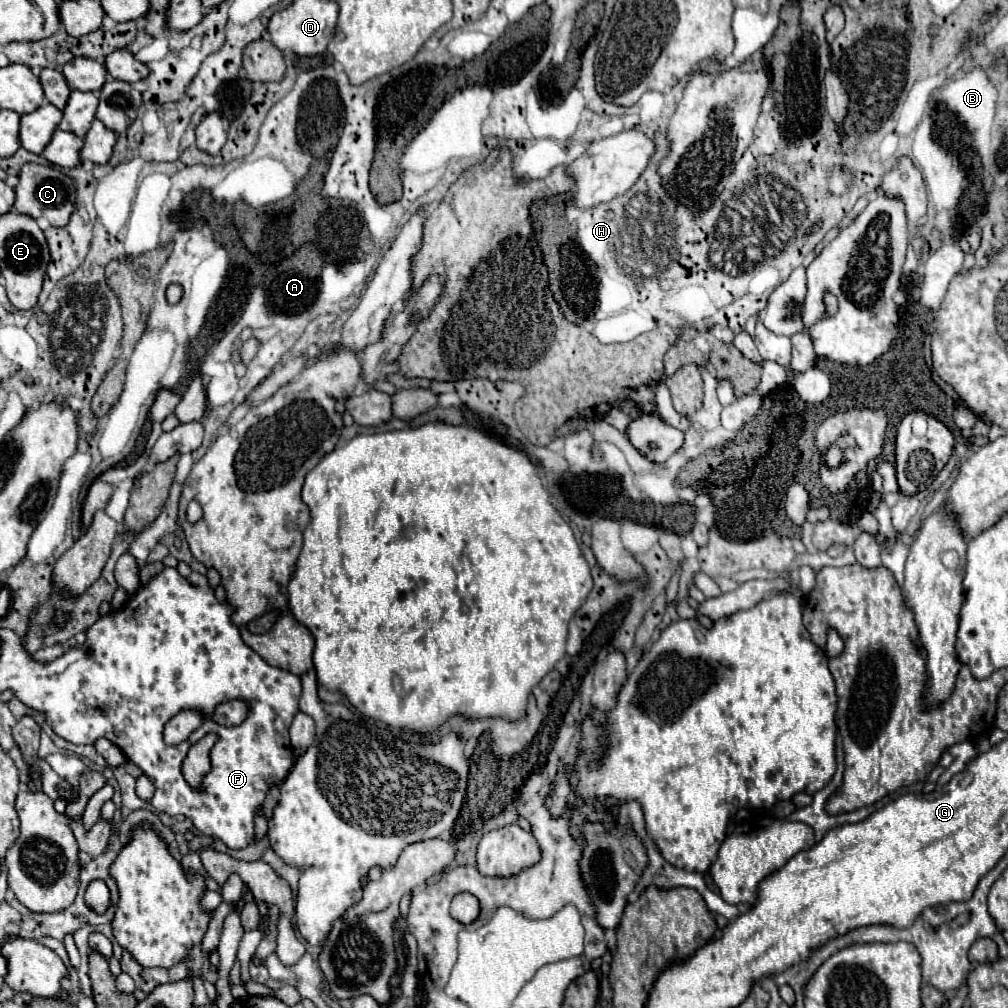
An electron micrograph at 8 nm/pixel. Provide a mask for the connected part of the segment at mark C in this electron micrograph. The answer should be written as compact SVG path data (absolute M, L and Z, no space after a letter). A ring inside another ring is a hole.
M24 164L20 172L20 184L16 186L16 202L14 208L20 214L32 216L32 218L46 218L52 226L66 226L70 220L70 214L74 212L76 204L76 186L70 176L64 172L42 166L42 164Z

